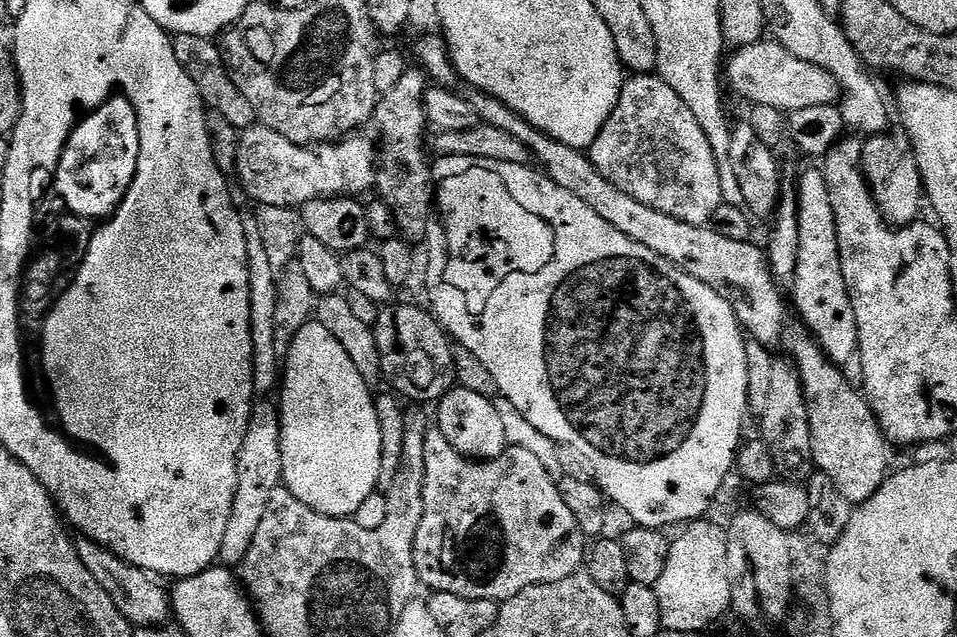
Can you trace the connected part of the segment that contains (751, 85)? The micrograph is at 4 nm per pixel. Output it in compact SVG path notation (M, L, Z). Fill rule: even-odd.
M761 39L759 44L735 49L731 54L726 60L727 87L729 84L749 105L774 106L774 110L787 114L805 106L826 106L839 101L841 91L830 74L810 62L802 62L802 58L794 58L775 39Z

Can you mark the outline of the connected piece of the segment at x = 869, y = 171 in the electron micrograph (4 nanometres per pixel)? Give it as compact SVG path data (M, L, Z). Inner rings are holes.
M889 130L867 137L863 146L860 165L864 167L868 191L878 206L880 217L893 226L917 223L921 219L920 207L926 204L926 193L911 140L903 131Z

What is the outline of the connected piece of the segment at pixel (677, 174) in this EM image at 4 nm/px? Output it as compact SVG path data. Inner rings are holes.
M632 74L625 79L618 106L614 106L614 114L610 114L598 138L594 138L590 159L602 178L614 182L622 194L630 194L630 198L642 202L642 206L650 206L650 210L662 210L662 214L678 218L678 222L711 225L715 211L724 203L718 158L710 146L710 138L706 138L706 130L698 126L698 118L694 118L690 106L686 106L686 102L682 102L682 98L670 90L659 74Z

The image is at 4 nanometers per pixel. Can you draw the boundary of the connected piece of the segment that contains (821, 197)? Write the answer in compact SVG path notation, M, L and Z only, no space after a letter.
M820 170L808 172L804 176L802 266L796 270L795 288L795 311L804 327L820 343L823 352L838 365L848 366L851 360L853 363L858 356L858 326L854 318L854 306L848 297L848 287L842 278L840 251L836 241L836 219L830 206L830 190L824 173Z

